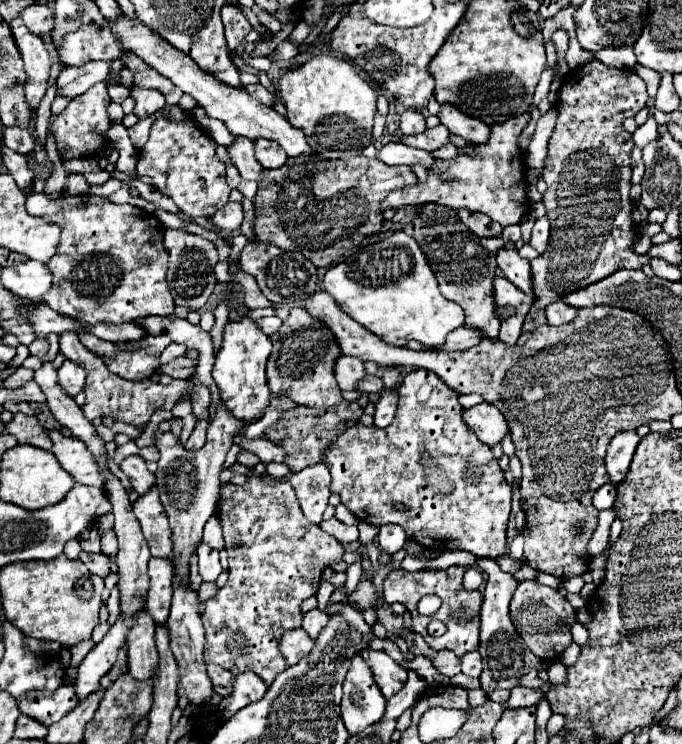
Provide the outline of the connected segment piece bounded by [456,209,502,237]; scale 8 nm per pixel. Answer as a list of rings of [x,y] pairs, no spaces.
[[[460,209],[456,213],[458,213],[458,219],[468,227],[468,231],[472,231],[478,237],[496,237],[502,233],[502,225],[494,223],[490,217],[482,213],[472,213],[468,209]]]

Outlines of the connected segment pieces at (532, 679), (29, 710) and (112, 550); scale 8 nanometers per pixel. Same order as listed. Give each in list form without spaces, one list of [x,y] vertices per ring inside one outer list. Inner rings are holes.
[[[530,669],[526,675],[522,675],[522,681],[520,681],[522,687],[532,687],[532,689],[544,689],[548,691],[548,683],[544,683],[540,677],[538,677],[538,671],[536,669]]]
[[[62,685],[54,693],[30,691],[22,697],[18,697],[16,701],[18,701],[20,713],[40,721],[46,727],[50,727],[52,723],[62,719],[68,711],[72,711],[78,705],[72,685]]]
[[[104,531],[100,537],[102,537],[102,551],[106,551],[108,555],[116,555],[118,541],[116,541],[114,531]]]

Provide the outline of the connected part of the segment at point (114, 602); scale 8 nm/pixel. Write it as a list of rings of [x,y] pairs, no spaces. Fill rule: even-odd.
[[[114,587],[110,591],[110,599],[108,599],[108,611],[110,611],[110,617],[108,617],[108,625],[116,623],[118,615],[120,615],[120,593],[118,593],[118,587]]]

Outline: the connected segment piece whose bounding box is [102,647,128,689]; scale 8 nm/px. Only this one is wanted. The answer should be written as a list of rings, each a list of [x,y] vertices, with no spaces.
[[[122,647],[122,649],[118,651],[118,661],[116,661],[114,667],[108,671],[108,675],[102,677],[102,687],[108,689],[108,687],[110,687],[120,675],[124,675],[124,673],[128,673],[128,659],[126,659],[126,649]]]

